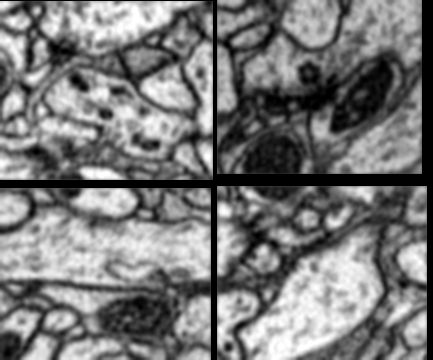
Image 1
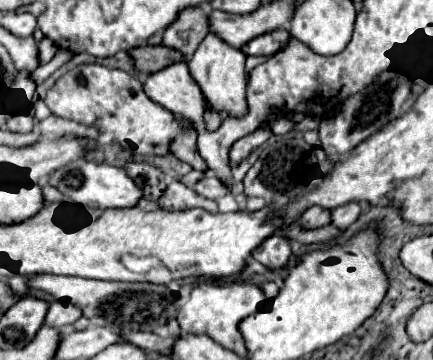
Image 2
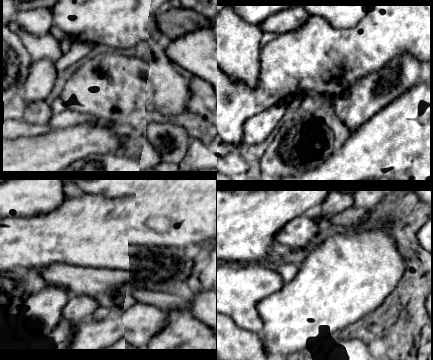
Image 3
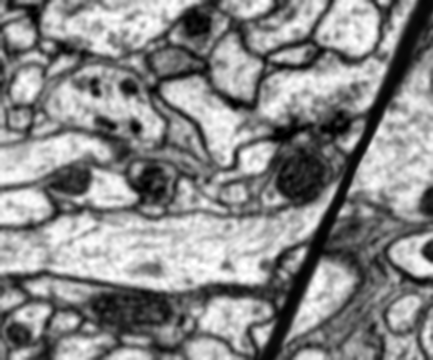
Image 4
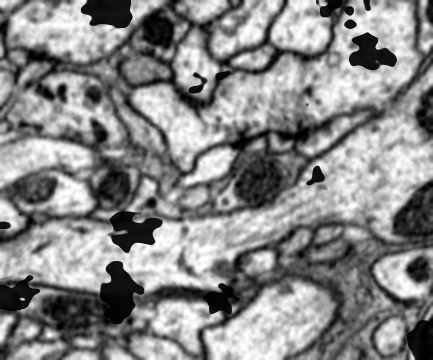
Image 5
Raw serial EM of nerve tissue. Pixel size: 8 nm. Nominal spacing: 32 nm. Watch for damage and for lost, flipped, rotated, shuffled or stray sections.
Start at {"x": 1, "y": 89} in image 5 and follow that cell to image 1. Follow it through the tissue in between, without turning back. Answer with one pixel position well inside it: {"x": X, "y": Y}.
{"x": 14, "y": 103}

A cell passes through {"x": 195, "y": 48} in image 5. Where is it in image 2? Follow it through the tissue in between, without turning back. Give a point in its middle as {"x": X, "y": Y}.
{"x": 220, "y": 70}

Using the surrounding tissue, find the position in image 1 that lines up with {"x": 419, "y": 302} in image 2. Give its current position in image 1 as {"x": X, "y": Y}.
{"x": 413, "y": 307}

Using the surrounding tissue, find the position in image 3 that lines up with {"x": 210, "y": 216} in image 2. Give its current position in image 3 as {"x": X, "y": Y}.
{"x": 229, "y": 199}

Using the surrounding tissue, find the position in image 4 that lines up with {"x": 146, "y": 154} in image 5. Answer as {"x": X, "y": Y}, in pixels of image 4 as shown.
{"x": 181, "y": 146}

